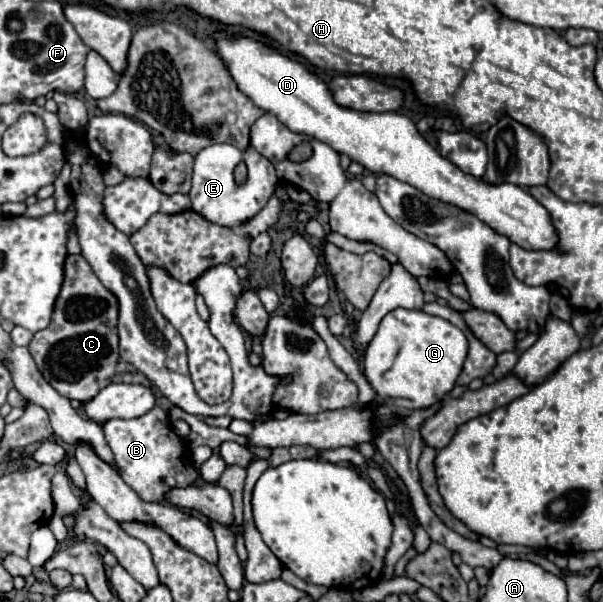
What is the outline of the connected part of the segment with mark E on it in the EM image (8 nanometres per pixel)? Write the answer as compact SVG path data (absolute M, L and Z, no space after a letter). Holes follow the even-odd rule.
M232 144L208 146L194 158L190 190L192 210L220 226L238 226L240 222L248 222L248 218L254 218L266 206L266 202L274 194L274 184L278 184L278 176L272 162L256 152L252 146L248 146L248 150L240 150ZM240 162L244 162L248 168L248 180L242 186L234 182L234 168Z

